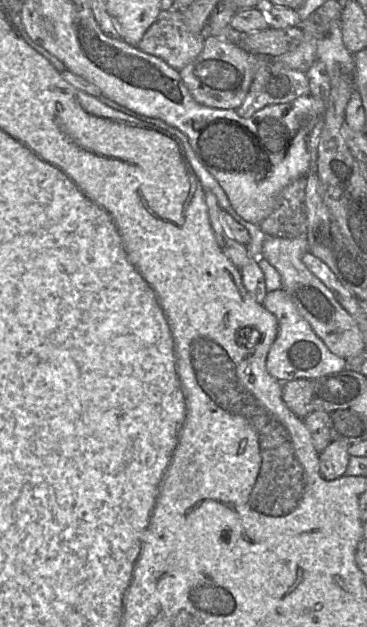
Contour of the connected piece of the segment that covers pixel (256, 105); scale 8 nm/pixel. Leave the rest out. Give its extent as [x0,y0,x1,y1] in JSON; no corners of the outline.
[236,58,310,118]

